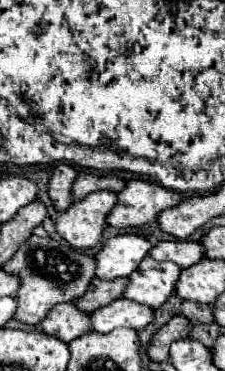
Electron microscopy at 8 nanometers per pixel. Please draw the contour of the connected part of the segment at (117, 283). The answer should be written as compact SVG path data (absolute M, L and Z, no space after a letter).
M126 277L122 279L114 279L114 281L102 281L102 279L94 279L88 293L84 297L80 297L76 301L76 305L80 309L84 309L86 313L94 313L94 309L102 309L102 305L110 305L110 301L116 301L122 297L122 293L126 291L126 285L130 281Z

